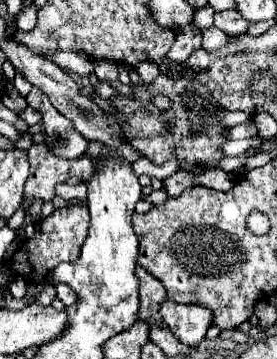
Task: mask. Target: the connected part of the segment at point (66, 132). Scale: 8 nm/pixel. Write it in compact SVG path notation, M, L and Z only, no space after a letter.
M33 88L25 100L33 110L37 110L41 114L45 144L51 150L51 154L65 158L65 160L85 156L89 140L83 138L75 130L75 126L51 106L49 98L41 90Z

